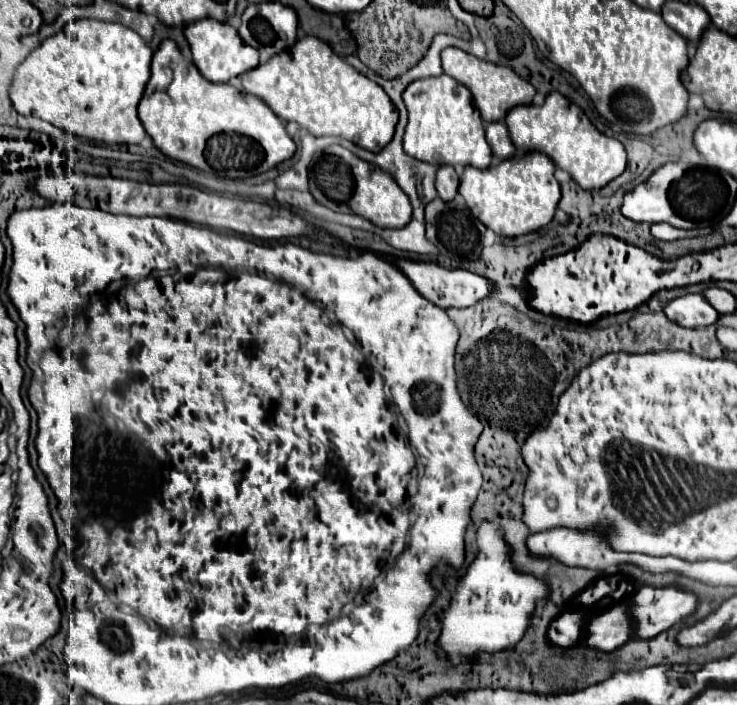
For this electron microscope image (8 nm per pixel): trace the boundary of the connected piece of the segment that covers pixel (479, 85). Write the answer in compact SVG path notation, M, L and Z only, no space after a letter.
M457 47L445 49L441 53L441 61L443 61L443 71L447 75L451 75L453 79L457 79L459 83L465 83L465 87L469 87L469 91L473 93L473 99L477 103L477 109L487 123L503 121L509 109L517 107L517 105L529 105L535 95L535 87L529 81L521 79L517 73L513 73L509 67L501 67L501 65L477 59L475 55L469 55Z

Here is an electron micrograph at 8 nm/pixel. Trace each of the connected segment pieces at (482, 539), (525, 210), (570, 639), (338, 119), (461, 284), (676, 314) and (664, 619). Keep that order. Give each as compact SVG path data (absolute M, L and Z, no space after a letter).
M483 521L479 525L477 561L453 587L455 599L443 613L439 645L447 651L451 663L467 663L477 651L493 653L515 645L529 625L537 599L545 599L549 595L549 587L541 579L515 571L511 563L511 549L505 539L493 539L495 533L501 535L495 521Z
M539 151L519 153L489 169L465 167L459 193L463 195L473 217L477 217L485 227L503 237L517 237L537 231L553 219L561 199L559 183L553 173L555 163L547 155Z
M563 613L549 625L549 643L557 647L571 647L579 641L585 625L583 613Z
M317 37L299 39L289 51L247 71L241 81L243 89L263 99L279 119L299 123L315 137L345 137L373 153L379 153L393 139L399 113L391 99Z
M393 259L399 269L411 279L415 289L427 297L429 301L437 303L439 307L469 307L475 305L479 299L485 299L493 291L493 283L487 279L481 279L479 275L467 271L467 269L445 269L437 263L427 263L427 261L407 261L407 259Z
M683 295L663 307L665 317L681 327L707 327L719 319L719 313L707 303L703 295Z
M639 587L629 599L629 613L637 619L637 639L651 639L673 627L697 607L697 597L689 591L667 587Z

